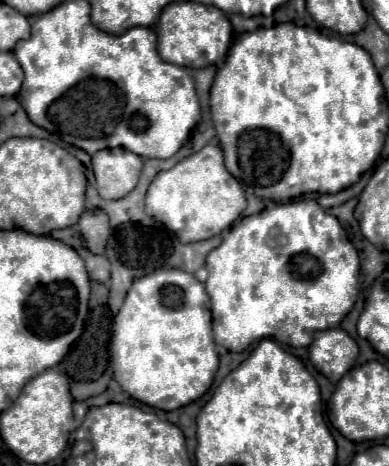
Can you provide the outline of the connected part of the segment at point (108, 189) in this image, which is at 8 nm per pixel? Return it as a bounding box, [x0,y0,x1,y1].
[92,147,142,199]

